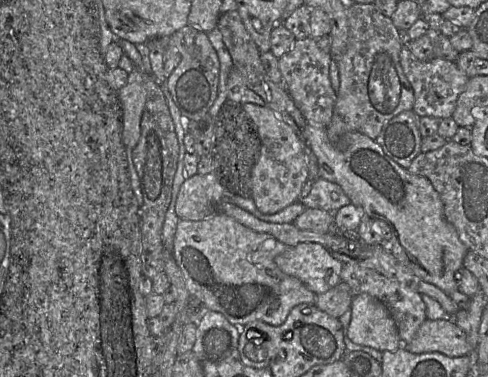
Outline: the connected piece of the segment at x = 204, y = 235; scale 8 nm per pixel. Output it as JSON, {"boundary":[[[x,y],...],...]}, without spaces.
{"boundary":[[[216,212],[200,221],[179,220],[174,236],[173,256],[182,271],[190,296],[200,300],[208,310],[222,314],[239,329],[256,321],[280,326],[295,306],[313,305],[316,298],[316,294],[299,279],[285,274],[277,266],[275,258],[288,247],[271,234],[256,232],[232,217]]]}

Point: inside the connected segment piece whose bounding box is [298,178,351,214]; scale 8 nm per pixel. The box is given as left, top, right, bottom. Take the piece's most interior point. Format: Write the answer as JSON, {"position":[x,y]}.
{"position":[325,195]}

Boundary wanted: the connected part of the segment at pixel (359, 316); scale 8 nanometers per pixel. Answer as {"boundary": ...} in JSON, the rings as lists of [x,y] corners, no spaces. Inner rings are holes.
{"boundary":[[[367,293],[353,297],[347,334],[353,343],[381,352],[396,351],[403,345],[389,310]]]}

